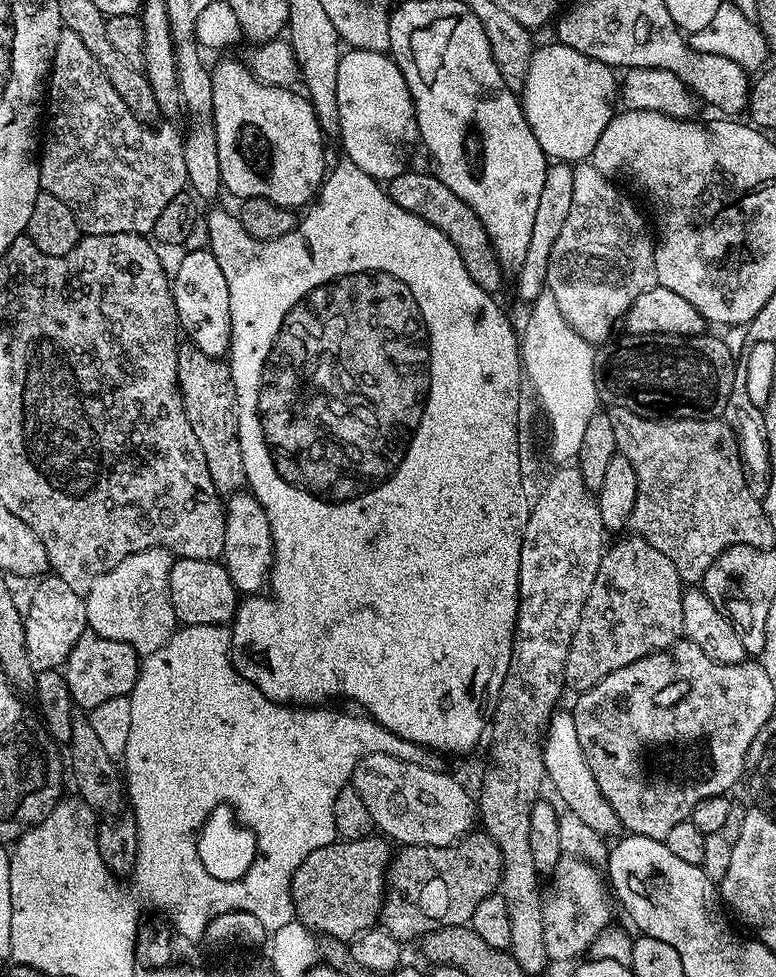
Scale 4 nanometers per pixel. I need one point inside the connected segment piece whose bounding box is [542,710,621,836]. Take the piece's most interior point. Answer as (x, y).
(565, 764)

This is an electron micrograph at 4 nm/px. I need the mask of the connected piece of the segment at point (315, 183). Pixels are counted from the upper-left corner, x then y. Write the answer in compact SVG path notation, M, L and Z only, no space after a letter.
M236 60L222 61L217 68L211 69L211 73L212 117L216 127L218 170L223 191L239 198L263 196L278 207L303 209L320 191L326 175L324 132L318 126L318 118L307 95L292 92L296 90L288 86L264 84L253 76L247 63L239 64Z

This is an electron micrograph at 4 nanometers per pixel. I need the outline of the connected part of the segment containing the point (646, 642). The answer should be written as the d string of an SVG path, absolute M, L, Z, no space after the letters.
M635 534L629 537L629 540L620 540L605 551L598 566L598 578L594 578L594 586L590 586L590 598L586 598L586 606L582 606L582 618L574 630L564 671L564 683L571 691L573 688L573 693L590 690L602 682L602 678L614 674L614 670L622 670L652 652L662 652L684 636L682 598L685 589L674 562L670 562L662 550L654 550L654 546L642 537Z

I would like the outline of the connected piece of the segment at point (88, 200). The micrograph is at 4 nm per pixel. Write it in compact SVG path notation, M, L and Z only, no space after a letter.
M61 27L58 34L58 46L54 46L52 66L46 77L46 120L47 116L48 129L45 132L43 129L42 151L38 156L40 187L43 191L54 194L54 198L66 202L66 206L70 206L74 218L80 224L81 233L89 236L97 236L98 234L138 234L143 236L151 233L154 222L158 222L158 214L162 214L162 209L166 207L166 202L170 202L170 198L185 191L188 184L188 171L186 170L186 154L184 153L184 138L181 129L176 129L172 125L175 123L172 122L161 123L160 129L156 129L156 126L145 126L140 119L130 112L126 102L122 102L122 98L118 98L118 90L114 90L114 86L110 86L110 78L105 74L104 67L100 65L98 58L94 58L94 54L90 54L90 50L86 50L85 44L78 39L78 34L74 34L74 30L65 27Z

